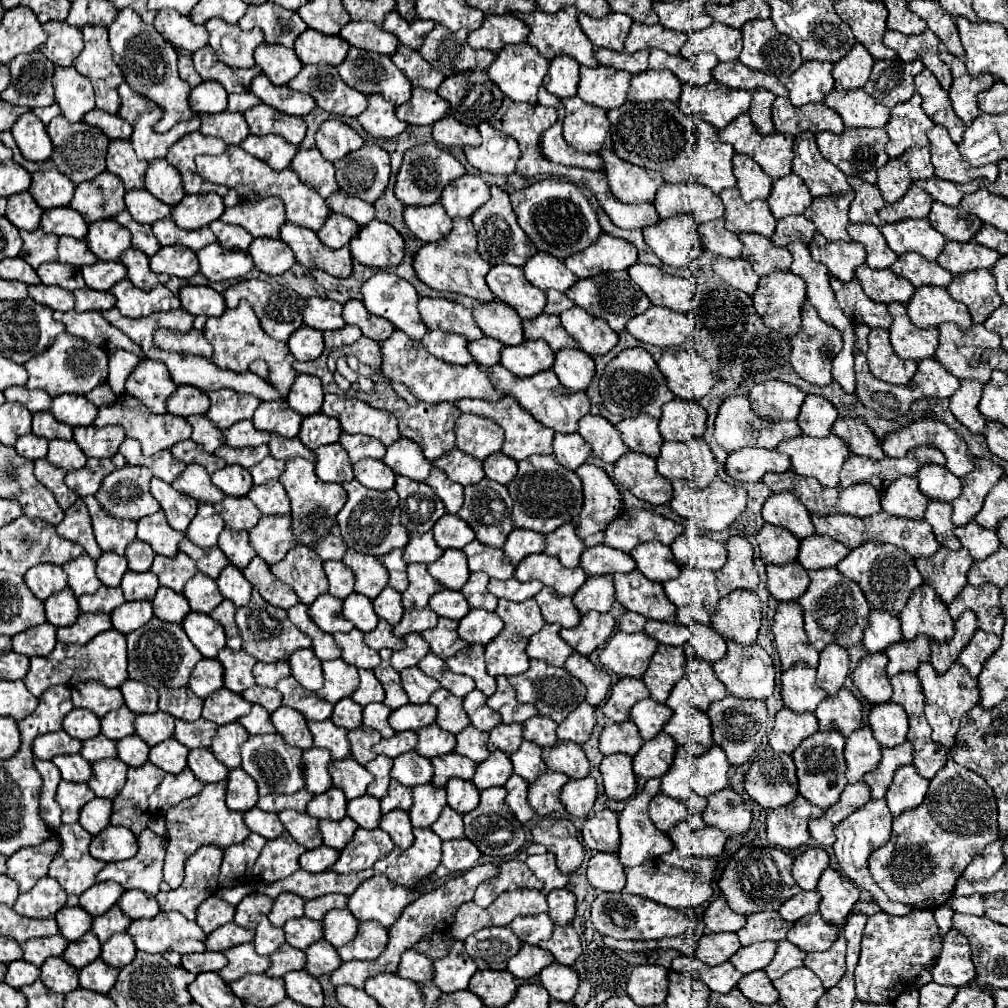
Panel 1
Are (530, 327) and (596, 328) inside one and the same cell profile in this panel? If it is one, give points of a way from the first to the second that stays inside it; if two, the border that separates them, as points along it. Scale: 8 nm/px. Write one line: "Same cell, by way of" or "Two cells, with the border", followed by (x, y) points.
Two cells, with the border (560, 315), (561, 322), (562, 325), (565, 327), (565, 330), (569, 332), (569, 334), (573, 336), (573, 338), (579, 343), (580, 348)

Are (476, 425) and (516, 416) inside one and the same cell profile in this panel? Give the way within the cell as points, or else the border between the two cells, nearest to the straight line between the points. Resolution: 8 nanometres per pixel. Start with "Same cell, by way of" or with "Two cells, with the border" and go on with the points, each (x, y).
Two cells, with the border (462, 413), (484, 416), (499, 424), (502, 431), (504, 431), (504, 444), (501, 451)

